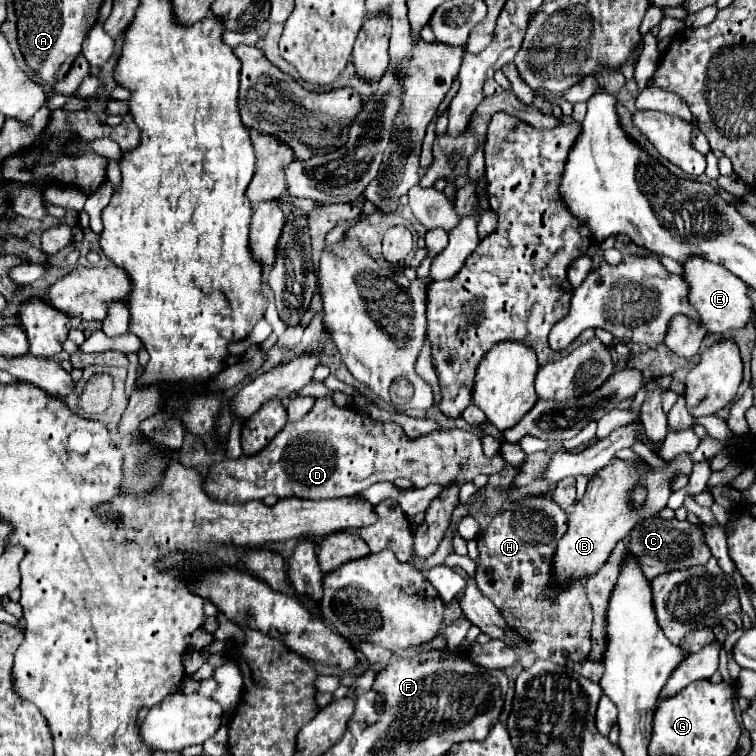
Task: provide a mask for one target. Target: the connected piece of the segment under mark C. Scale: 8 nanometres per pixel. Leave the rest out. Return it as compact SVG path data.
M659 517L643 519L631 531L631 541L627 543L627 549L641 561L641 569L647 579L655 579L659 573L697 567L711 559L711 551L703 541L703 525L701 523L691 525L689 521L677 521L677 519L669 519L669 521Z

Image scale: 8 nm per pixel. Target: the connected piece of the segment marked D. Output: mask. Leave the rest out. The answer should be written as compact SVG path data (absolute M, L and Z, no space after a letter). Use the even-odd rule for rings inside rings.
M331 397L315 399L313 409L305 415L305 419L297 423L287 423L285 429L257 455L241 455L239 459L225 459L211 467L211 473L205 477L205 491L219 501L227 503L243 503L251 499L265 499L267 495L283 497L299 497L299 499L335 499L355 495L375 483L393 481L397 477L405 477L415 483L415 487L427 487L431 483L445 485L447 483L467 483L475 479L479 473L493 475L501 473L505 467L505 459L501 453L495 457L487 457L483 453L483 441L475 431L465 429L441 429L415 439L409 439L397 423L379 423L359 413L355 407L335 407Z

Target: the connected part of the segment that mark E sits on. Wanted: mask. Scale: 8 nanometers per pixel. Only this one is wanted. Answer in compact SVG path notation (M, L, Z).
M691 257L685 263L685 281L689 283L689 301L699 311L701 323L711 333L723 333L729 329L743 329L749 323L755 323L755 313L749 299L749 287L735 277L733 273L725 271L721 265L703 261L699 257Z

